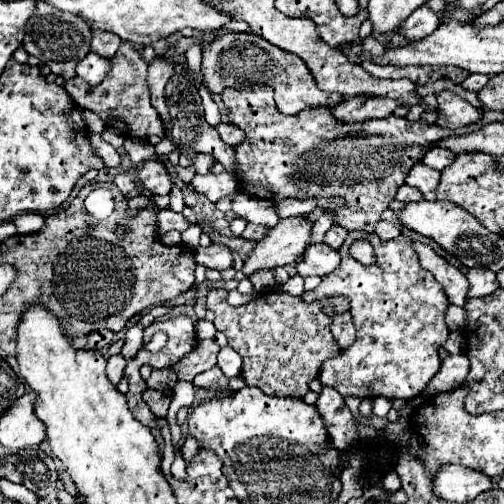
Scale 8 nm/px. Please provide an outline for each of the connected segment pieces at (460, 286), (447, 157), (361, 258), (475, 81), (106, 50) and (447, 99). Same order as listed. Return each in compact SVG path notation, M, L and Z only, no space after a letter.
M412 240L412 248L420 258L420 266L424 270L430 270L436 276L436 280L442 282L442 286L448 294L448 300L456 306L464 306L466 304L466 292L468 292L466 276L456 266L452 266L442 256L438 256L428 244Z
M432 148L432 150L426 152L422 162L428 164L430 168L434 168L434 170L444 170L444 168L448 168L454 162L454 158L456 156L450 150L446 150L446 148Z
M356 240L356 242L352 244L352 248L350 248L350 254L352 254L358 262L362 262L362 264L372 264L372 262L376 260L373 247L370 246L370 242L366 242L366 240Z
M470 74L470 76L462 82L462 88L472 90L472 92L478 92L478 90L482 90L482 88L486 86L486 82L488 82L488 76L484 76L484 74Z
M92 30L92 40L90 40L90 50L96 52L102 58L112 58L116 50L120 48L120 38L116 34L108 34L104 30Z
M440 92L438 94L437 120L440 118L448 122L448 127L445 128L456 130L480 122L482 112L452 92Z

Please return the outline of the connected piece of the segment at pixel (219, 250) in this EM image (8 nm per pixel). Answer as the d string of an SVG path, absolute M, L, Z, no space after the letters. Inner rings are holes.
M210 244L208 248L196 250L196 262L214 270L226 270L232 266L232 250L224 244Z

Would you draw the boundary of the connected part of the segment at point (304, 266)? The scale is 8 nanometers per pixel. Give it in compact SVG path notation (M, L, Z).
M312 244L306 252L302 262L298 262L300 276L326 276L340 266L340 250L330 248L328 244Z

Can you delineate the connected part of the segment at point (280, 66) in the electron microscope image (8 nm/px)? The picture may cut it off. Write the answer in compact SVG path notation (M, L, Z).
M224 32L222 36L204 40L196 36L178 36L172 44L172 52L184 54L192 44L198 44L202 48L202 72L204 72L204 84L212 92L212 96L220 96L226 88L248 88L248 86L272 86L276 106L282 114L298 114L306 108L332 108L342 98L334 96L330 92L318 90L316 82L312 82L312 74L308 74L308 68L304 62L286 50L280 50L278 46L270 44L268 40L260 38L252 32Z

